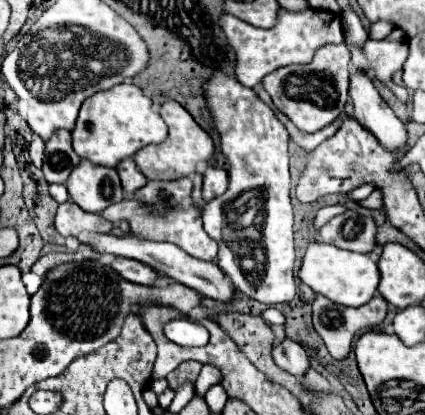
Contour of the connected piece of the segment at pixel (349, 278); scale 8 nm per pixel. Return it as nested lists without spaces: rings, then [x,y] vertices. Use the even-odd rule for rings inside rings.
[[[310,243],[300,267],[300,279],[312,287],[314,293],[320,293],[328,297],[330,301],[336,301],[338,305],[348,307],[362,307],[376,295],[376,287],[380,281],[378,265],[362,253],[338,249],[328,243]]]

